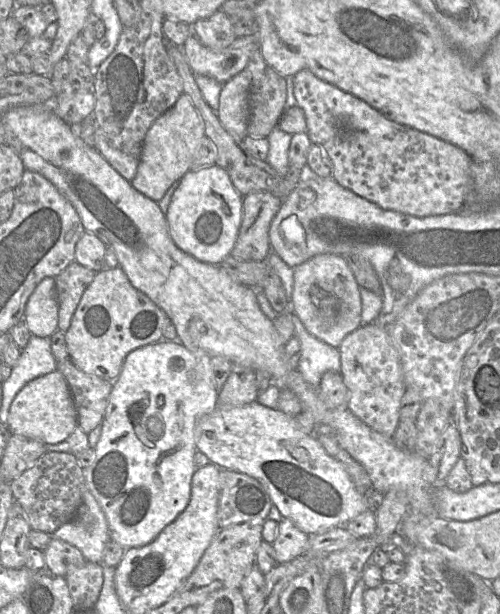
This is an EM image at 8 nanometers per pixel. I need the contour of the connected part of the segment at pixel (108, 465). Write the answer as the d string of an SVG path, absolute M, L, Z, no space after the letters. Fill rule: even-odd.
M162 339L134 349L126 356L121 372L112 385L101 435L94 447L95 459L90 466L83 468L86 488L106 517L110 541L127 549L147 545L185 510L191 497L192 477L197 469L194 462L197 451L195 426L202 416L217 408L218 393L210 355L204 351L191 352L178 339ZM148 395L158 395L159 411L150 414L150 417L159 417L164 424L164 434L158 440L150 440L140 429L143 413L140 414L139 424L132 417L135 405L140 404L143 410L149 408Z

